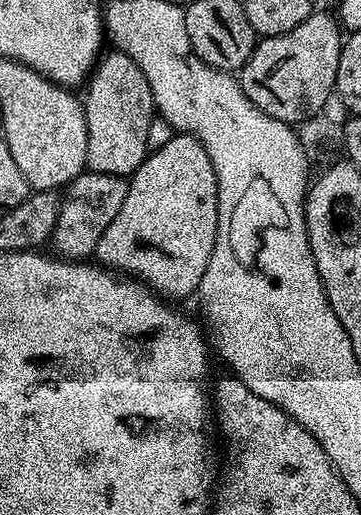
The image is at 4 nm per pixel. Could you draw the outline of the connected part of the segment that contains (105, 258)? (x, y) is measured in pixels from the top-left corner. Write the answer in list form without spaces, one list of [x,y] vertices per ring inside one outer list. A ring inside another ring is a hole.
[[[176,133],[169,144],[150,151],[147,159],[130,175],[125,204],[121,204],[121,212],[113,216],[113,224],[105,228],[94,257],[104,267],[150,286],[164,299],[187,298],[190,294],[192,297],[205,276],[205,268],[209,268],[217,240],[218,223],[219,185],[209,152],[205,152],[205,148],[193,136]]]

